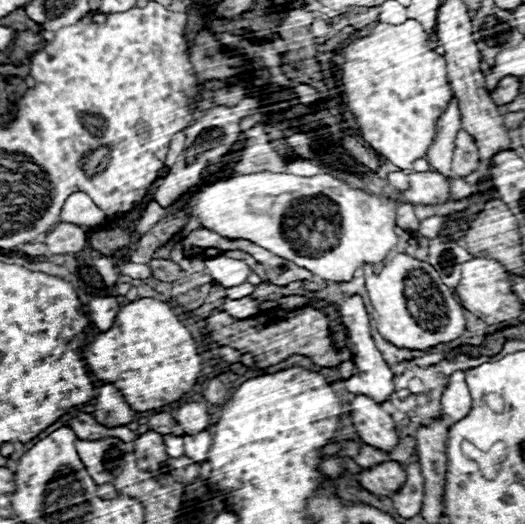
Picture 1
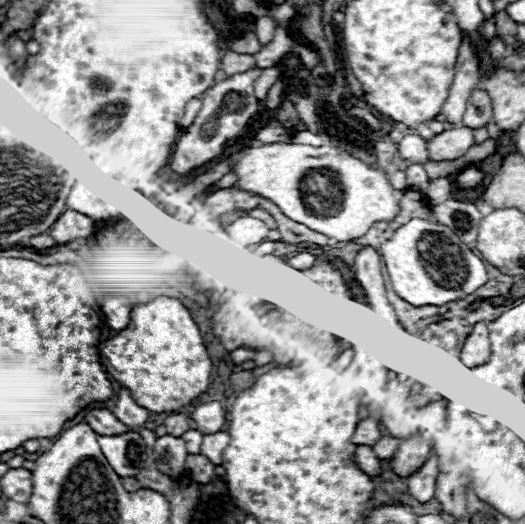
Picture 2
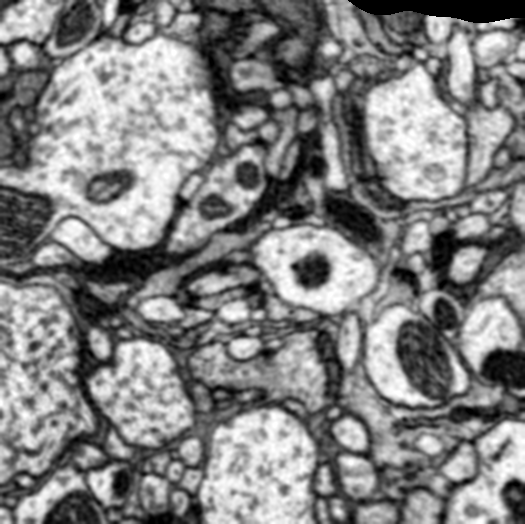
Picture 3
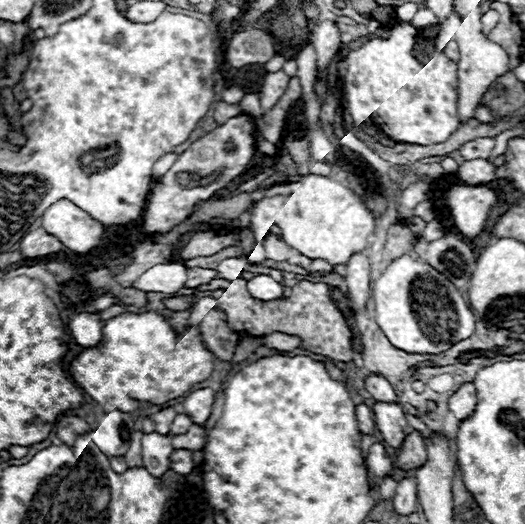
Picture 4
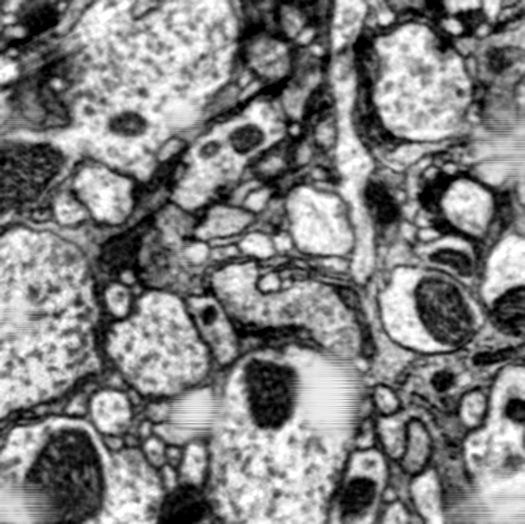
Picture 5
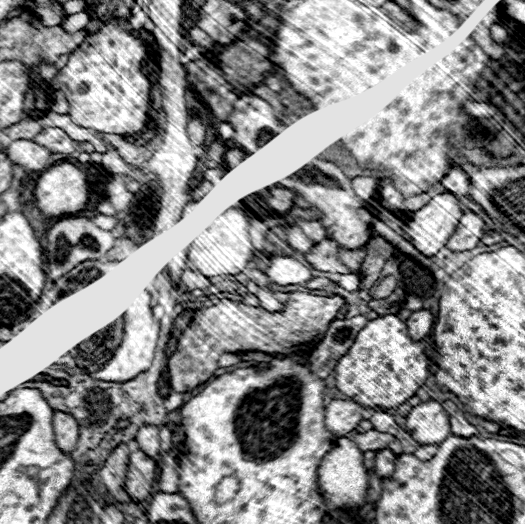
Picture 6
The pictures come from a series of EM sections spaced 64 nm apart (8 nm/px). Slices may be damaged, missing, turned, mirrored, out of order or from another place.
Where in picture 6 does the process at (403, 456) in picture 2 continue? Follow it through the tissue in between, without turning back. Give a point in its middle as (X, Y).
(112, 478)

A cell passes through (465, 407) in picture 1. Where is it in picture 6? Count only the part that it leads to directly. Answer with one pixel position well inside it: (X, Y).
(64, 426)

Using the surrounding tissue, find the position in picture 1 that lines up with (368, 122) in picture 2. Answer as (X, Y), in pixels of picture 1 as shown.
(364, 157)

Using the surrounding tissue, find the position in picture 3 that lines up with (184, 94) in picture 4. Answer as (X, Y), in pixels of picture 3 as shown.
(190, 117)

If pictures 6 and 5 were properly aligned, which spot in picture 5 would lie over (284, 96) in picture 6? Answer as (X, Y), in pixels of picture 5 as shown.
(235, 89)

